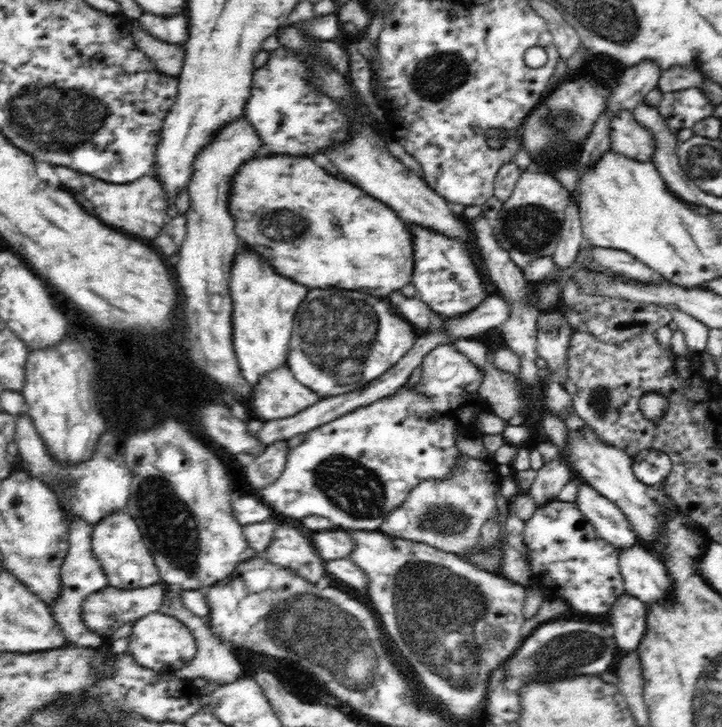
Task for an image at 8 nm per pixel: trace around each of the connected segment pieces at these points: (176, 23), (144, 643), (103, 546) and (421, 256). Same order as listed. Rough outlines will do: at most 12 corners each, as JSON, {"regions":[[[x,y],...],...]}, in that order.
{"regions":[[[143,13],[136,21],[150,36],[172,45],[188,40],[186,14]],[[152,612],[133,623],[127,650],[171,674],[195,657],[183,622]],[[124,510],[93,525],[109,585],[162,582],[139,526]],[[420,225],[414,236],[418,298],[445,319],[488,293],[462,241]]]}

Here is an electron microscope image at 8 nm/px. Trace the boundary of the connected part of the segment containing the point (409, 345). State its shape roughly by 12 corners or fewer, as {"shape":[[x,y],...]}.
{"shape":[[308,290],[287,364],[320,399],[360,390],[416,328],[356,290]]}

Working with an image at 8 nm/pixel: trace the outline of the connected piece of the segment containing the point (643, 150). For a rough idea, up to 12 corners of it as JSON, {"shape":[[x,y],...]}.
{"shape":[[632,111],[612,118],[610,149],[648,162],[654,154],[651,132]]}

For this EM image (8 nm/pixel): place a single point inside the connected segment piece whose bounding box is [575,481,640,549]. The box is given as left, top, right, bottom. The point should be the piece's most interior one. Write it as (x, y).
(611, 524)

